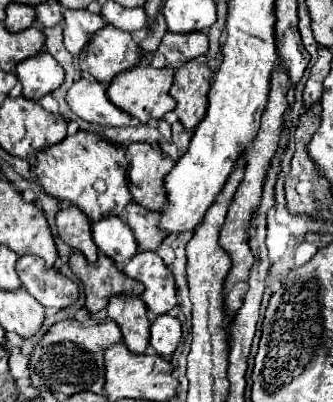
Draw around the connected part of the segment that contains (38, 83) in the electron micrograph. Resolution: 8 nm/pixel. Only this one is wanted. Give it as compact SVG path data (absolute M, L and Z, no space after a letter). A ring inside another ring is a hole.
M40 52L38 56L22 60L16 66L16 76L24 86L24 96L40 100L44 94L50 94L62 84L64 70L52 54Z

